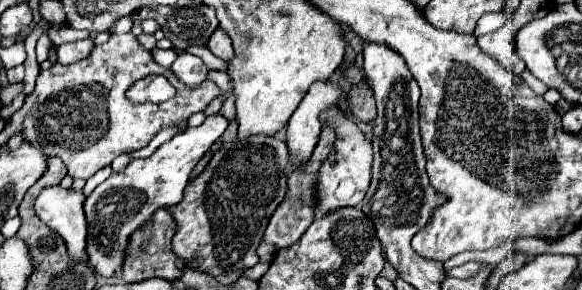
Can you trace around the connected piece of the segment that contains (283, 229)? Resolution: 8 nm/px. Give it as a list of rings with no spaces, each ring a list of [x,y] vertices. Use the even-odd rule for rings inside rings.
[[[324,127],[322,133],[320,133],[320,139],[312,151],[312,157],[306,165],[306,173],[292,173],[288,177],[288,197],[280,203],[280,207],[274,211],[268,227],[266,227],[266,233],[262,237],[262,243],[258,247],[258,257],[260,261],[270,261],[274,251],[276,249],[282,249],[282,247],[288,247],[290,243],[296,243],[300,239],[300,235],[306,231],[306,227],[314,221],[314,209],[316,209],[316,177],[318,177],[318,171],[322,167],[322,163],[330,157],[332,149],[334,149],[334,141],[336,141],[336,131],[332,127]]]

